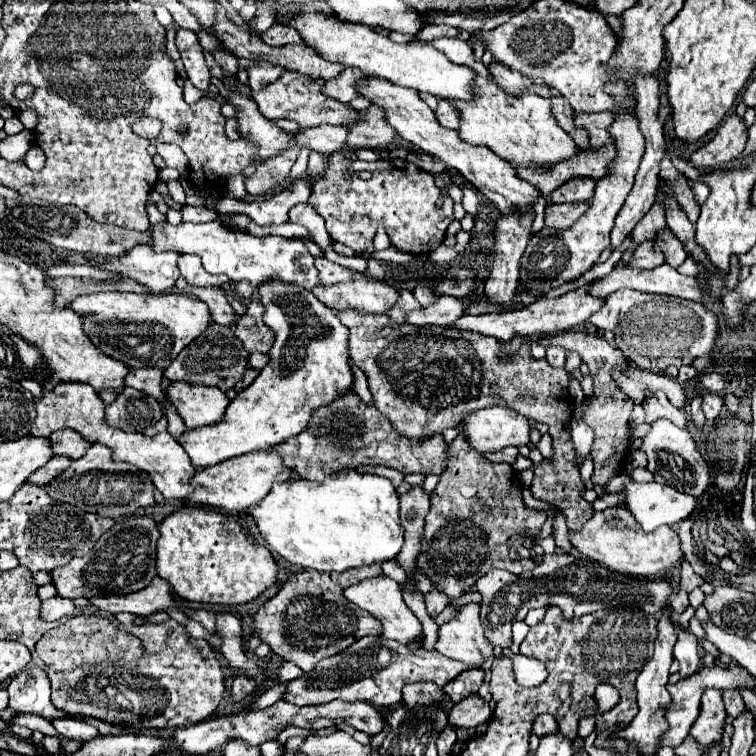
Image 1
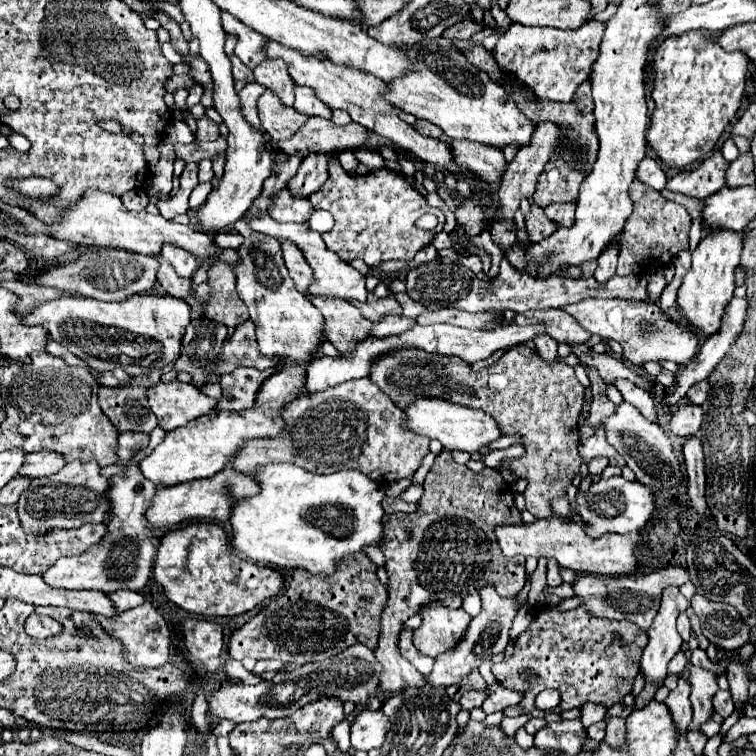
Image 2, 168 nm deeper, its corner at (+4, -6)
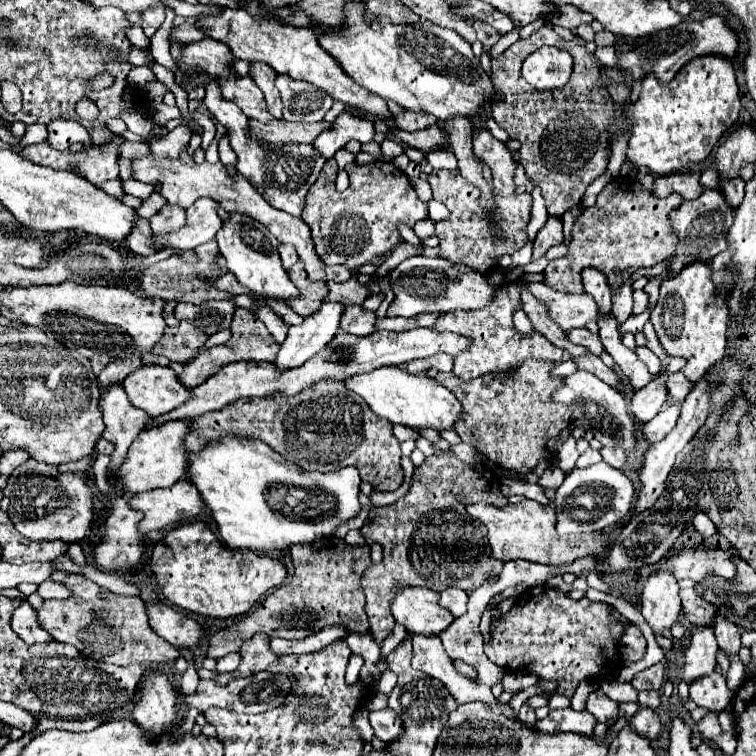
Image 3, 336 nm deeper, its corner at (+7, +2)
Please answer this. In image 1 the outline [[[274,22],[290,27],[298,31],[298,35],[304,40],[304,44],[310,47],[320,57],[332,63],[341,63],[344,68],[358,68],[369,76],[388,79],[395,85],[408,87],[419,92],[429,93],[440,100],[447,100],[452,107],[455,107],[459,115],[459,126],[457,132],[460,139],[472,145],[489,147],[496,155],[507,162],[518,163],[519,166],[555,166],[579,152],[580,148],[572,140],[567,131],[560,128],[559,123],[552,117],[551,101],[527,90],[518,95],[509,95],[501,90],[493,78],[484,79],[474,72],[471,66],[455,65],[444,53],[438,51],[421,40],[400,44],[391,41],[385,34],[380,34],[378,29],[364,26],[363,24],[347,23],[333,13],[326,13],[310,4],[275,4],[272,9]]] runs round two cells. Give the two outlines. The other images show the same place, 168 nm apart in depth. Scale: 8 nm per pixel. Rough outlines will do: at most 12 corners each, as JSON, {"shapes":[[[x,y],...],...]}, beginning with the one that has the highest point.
{"shapes":[[[275,4],[320,57],[440,100],[471,101],[473,68],[310,4]],[[476,74],[460,139],[519,166],[579,152],[551,101]]]}

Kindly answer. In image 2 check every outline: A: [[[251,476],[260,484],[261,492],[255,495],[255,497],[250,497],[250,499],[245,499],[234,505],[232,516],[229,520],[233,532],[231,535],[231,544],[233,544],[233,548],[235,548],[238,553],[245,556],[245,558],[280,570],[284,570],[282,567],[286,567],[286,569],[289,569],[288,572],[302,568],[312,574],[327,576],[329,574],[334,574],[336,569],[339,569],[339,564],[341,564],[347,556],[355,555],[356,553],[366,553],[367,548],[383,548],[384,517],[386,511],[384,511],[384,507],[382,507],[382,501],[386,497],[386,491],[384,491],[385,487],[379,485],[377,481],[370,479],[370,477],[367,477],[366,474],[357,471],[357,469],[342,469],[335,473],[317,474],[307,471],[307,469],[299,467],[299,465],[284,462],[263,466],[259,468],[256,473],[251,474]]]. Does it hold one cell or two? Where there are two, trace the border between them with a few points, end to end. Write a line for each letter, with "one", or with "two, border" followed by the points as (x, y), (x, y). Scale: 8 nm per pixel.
A: one

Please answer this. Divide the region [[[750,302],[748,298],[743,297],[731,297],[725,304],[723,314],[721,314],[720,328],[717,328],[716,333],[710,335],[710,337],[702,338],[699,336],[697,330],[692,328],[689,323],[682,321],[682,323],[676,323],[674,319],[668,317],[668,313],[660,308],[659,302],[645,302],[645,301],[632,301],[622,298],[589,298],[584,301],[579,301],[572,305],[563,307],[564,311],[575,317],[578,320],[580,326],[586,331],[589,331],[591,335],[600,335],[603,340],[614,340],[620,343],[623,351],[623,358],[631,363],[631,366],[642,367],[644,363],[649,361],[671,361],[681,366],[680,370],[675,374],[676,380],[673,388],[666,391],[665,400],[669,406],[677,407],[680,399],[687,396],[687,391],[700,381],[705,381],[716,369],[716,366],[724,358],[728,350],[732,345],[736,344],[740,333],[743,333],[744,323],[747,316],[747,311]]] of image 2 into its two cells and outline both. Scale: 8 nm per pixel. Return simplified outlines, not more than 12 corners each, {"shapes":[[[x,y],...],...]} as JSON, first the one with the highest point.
{"shapes":[[[748,298],[725,304],[720,328],[702,338],[696,357],[675,374],[669,406],[707,380],[743,333]],[[589,298],[563,308],[631,366],[681,367],[702,342],[659,302]]]}

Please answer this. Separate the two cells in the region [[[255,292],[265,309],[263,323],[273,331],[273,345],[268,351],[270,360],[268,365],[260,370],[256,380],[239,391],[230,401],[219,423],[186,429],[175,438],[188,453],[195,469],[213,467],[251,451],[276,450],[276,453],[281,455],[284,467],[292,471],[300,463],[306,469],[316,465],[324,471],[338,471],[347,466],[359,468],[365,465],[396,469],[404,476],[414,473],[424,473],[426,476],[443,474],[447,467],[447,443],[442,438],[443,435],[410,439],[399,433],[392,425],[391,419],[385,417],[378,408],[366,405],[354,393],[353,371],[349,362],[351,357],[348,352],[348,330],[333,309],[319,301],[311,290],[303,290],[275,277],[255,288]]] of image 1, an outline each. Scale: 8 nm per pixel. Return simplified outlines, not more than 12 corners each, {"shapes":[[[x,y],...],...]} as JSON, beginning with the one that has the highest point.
{"shapes":[[[255,288],[268,365],[212,426],[197,470],[273,450],[353,389],[348,330],[311,290]],[[353,390],[276,444],[282,464],[443,474],[443,435],[410,439]]]}

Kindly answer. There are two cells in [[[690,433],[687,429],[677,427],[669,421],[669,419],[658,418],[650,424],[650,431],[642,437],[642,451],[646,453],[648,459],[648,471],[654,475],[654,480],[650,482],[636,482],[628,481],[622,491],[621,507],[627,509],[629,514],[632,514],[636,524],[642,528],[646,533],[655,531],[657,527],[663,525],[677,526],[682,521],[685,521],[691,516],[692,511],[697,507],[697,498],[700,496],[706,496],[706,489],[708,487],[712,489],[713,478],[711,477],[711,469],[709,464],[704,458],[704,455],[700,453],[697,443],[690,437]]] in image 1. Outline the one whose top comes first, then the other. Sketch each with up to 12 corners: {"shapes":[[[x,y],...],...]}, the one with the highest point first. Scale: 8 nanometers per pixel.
{"shapes":[[[658,418],[642,437],[654,480],[694,498],[712,489],[687,429]],[[628,481],[621,507],[646,533],[677,526],[697,498],[669,485]]]}

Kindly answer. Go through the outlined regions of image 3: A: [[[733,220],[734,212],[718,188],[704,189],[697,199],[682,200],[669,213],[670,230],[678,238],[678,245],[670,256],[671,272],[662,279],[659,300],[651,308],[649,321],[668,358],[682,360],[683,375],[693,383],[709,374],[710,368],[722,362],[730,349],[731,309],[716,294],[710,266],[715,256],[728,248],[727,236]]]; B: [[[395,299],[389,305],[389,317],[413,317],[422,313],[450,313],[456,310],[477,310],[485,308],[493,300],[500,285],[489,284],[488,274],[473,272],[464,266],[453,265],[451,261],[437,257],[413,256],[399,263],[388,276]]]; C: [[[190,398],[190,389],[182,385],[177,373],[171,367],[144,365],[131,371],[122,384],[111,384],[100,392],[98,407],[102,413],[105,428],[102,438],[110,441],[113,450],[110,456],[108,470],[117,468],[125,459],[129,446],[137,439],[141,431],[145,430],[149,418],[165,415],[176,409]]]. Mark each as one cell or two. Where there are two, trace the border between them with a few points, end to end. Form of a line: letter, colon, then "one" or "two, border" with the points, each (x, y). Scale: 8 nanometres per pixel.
A: two, border (710, 265), (706, 263), (692, 263), (678, 274), (670, 275)
B: one
C: two, border (122, 383), (126, 397), (150, 417)

